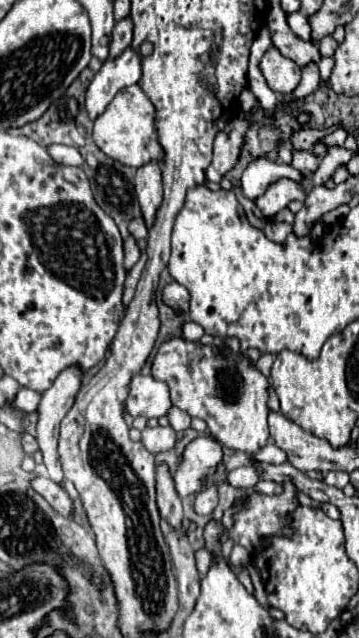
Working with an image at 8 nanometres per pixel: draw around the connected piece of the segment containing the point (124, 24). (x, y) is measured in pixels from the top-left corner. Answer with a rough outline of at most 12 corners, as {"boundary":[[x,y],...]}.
{"boundary":[[133,21],[115,23],[109,57],[115,59],[131,45]]}

